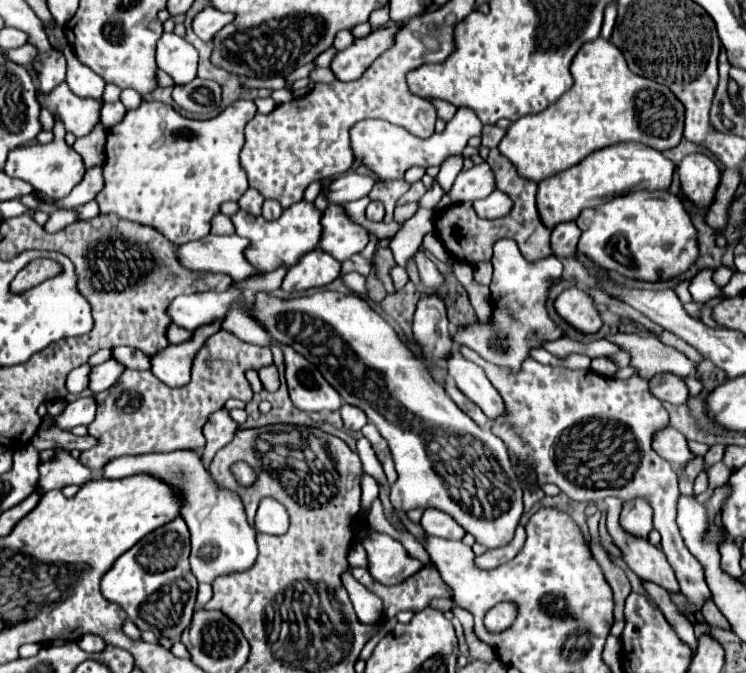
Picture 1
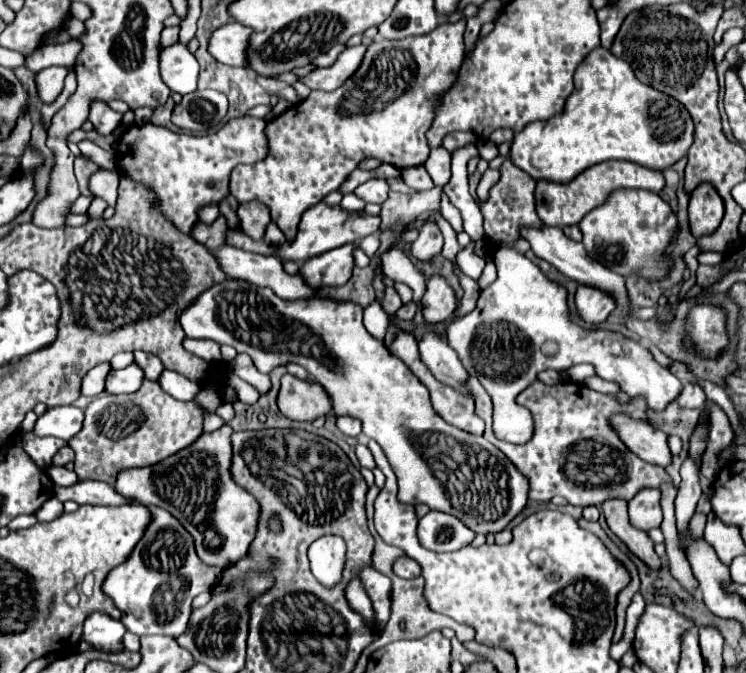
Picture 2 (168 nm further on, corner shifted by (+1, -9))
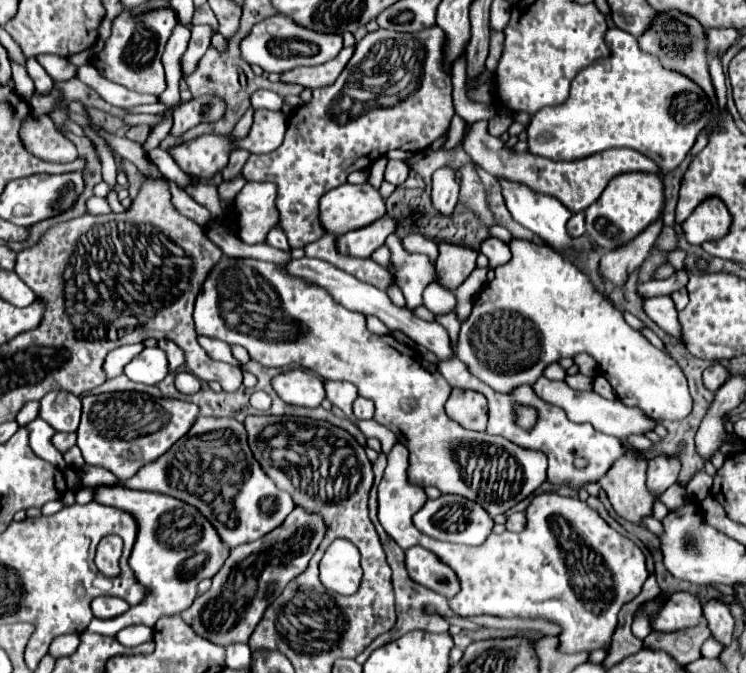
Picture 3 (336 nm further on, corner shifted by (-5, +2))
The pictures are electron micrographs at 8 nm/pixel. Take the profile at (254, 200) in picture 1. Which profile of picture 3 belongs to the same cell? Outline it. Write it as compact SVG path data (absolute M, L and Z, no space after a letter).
M246 182L246 186L236 194L234 204L232 204L232 212L230 218L238 224L238 232L236 236L244 242L244 244L260 244L266 242L268 232L274 228L274 224L278 224L280 216L276 210L276 184L274 182Z

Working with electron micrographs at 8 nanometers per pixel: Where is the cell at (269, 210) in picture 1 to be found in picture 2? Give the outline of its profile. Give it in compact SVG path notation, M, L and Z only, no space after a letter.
M270 223L270 225L266 227L264 241L266 241L268 245L280 245L280 243L286 241L286 237L284 237L284 233L280 231L280 227L276 227L276 223Z

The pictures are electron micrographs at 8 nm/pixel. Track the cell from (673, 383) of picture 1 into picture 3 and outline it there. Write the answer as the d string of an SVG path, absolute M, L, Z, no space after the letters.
M720 362L712 364L712 366L706 368L706 372L704 372L704 384L706 384L706 388L710 388L712 392L716 392L728 378L730 378L730 372L728 372Z

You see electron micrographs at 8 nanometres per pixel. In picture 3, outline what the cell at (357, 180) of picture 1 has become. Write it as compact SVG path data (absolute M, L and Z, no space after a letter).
M390 160L388 166L386 166L384 180L392 182L394 186L400 186L408 178L408 172L410 172L410 166L406 162L402 162L402 160Z

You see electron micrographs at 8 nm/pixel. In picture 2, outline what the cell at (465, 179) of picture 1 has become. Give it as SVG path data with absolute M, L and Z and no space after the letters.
M488 169L488 171L482 175L482 179L480 179L480 183L478 183L478 189L476 189L476 201L478 201L480 205L488 199L490 189L498 183L498 179L500 179L500 173L494 171L494 169Z

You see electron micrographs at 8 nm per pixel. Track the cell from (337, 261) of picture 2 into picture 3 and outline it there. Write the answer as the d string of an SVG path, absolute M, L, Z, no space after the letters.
M382 216L380 220L364 226L364 228L342 234L338 238L338 248L342 248L342 252L350 252L350 256L370 258L372 252L376 248L380 248L392 232L396 232L396 226L398 226L396 218Z

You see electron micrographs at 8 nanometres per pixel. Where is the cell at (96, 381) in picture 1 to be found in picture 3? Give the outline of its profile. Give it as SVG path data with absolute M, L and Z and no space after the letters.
M146 348L126 368L124 374L142 384L158 384L168 374L168 358L160 348Z

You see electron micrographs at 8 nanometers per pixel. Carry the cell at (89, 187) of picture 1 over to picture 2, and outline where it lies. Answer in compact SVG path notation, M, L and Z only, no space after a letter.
M98 169L90 175L88 179L88 189L92 197L104 199L110 207L116 203L116 189L118 189L120 173L118 171L108 171L108 169Z

